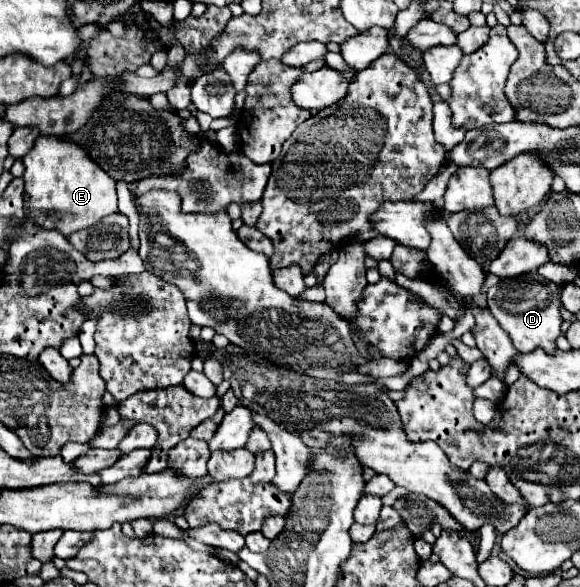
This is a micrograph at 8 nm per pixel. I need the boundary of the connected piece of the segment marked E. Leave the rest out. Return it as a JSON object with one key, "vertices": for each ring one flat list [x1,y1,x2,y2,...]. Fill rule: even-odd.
{"vertices":[[40,135,32,147,32,151,22,157,26,165,24,181,26,181,26,195,28,203,26,209,30,217,44,219,46,223,36,223,42,229,56,229,62,235,70,235,74,231,82,231,102,217,118,211,116,199,116,181,110,179,80,147,74,143,64,143,62,139,50,135],[56,211,56,213,46,213]]}

